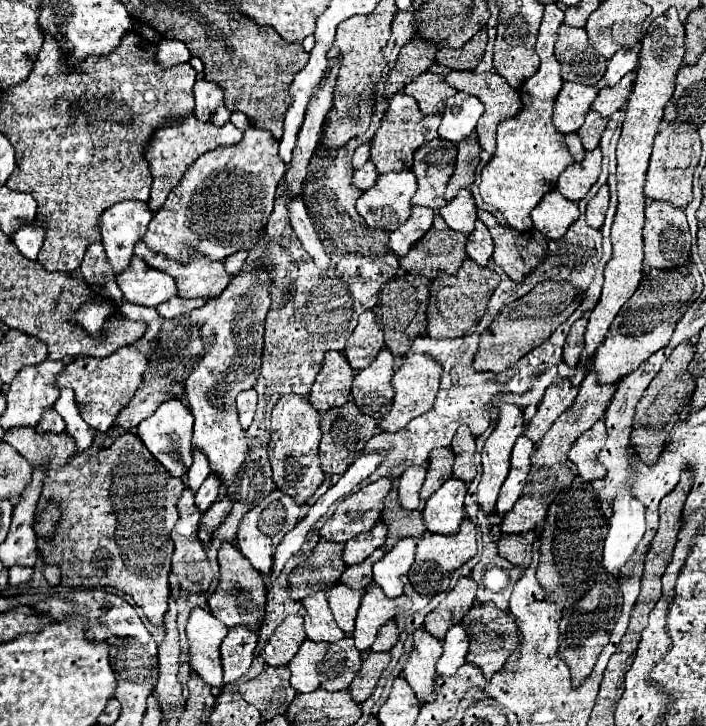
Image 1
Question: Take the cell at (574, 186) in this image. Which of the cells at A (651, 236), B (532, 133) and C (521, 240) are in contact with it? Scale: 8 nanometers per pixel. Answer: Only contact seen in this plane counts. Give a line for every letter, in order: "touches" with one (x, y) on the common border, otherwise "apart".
A: apart
B: touches (562, 172)
C: apart

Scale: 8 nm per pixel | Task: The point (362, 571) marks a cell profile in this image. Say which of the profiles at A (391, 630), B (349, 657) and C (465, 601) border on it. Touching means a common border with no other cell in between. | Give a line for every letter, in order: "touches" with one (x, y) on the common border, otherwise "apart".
A: apart
B: apart
C: apart

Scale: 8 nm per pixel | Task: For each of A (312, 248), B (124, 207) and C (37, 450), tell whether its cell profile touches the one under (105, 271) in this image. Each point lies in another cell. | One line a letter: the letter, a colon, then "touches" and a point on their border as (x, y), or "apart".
A: apart
B: touches (106, 256)
C: apart

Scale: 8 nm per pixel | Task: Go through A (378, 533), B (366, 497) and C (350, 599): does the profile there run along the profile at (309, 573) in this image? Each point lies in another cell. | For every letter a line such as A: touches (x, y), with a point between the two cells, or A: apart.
A: touches (342, 556)
B: touches (332, 541)
C: touches (332, 586)

